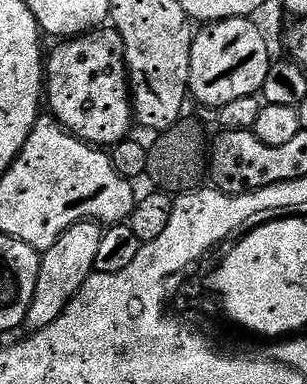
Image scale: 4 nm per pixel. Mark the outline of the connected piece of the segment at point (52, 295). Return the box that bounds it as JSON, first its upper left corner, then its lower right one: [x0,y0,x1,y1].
[24,221,103,330]

